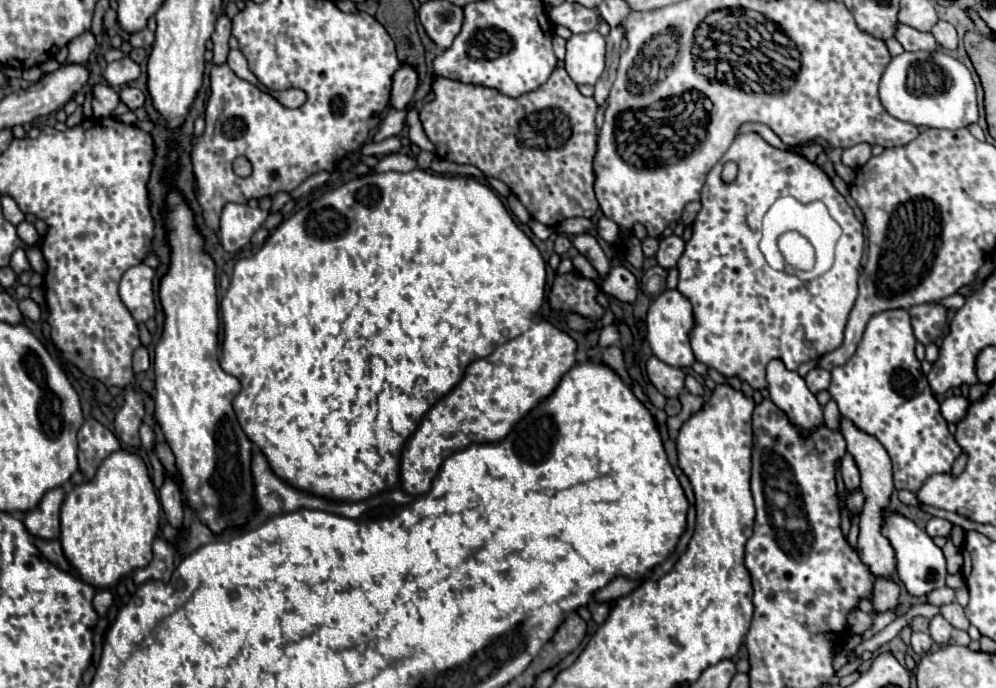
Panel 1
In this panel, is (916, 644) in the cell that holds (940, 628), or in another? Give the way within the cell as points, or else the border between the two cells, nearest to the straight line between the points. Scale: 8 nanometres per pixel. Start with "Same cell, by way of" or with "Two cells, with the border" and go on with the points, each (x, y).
Two cells, with the border (928, 633), (929, 636), (931, 636), (931, 638), (933, 639), (935, 648)

